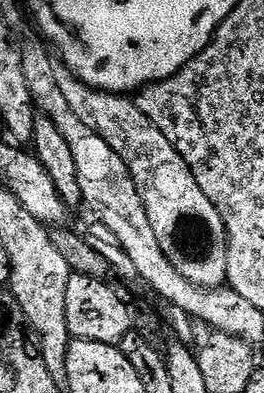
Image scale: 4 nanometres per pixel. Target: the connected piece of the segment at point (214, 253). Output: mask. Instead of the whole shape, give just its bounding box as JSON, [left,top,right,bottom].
[58,75,228,289]

